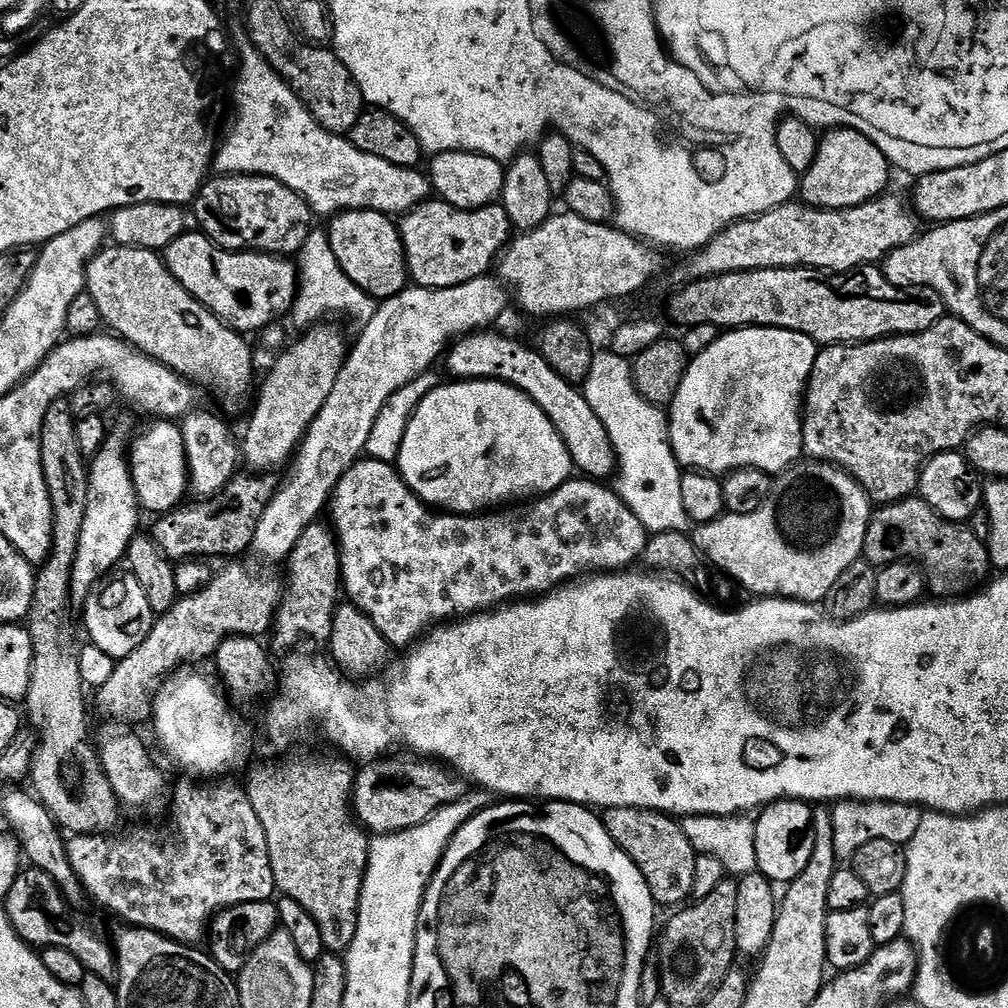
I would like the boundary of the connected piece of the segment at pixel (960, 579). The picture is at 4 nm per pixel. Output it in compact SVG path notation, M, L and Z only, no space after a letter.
M919 498L895 500L873 511L866 530L863 559L877 566L899 560L919 564L928 577L927 591L931 595L933 592L936 598L947 597L951 588L975 589L983 585L994 572L987 543L978 539L967 523L942 518L942 514L935 512L925 500Z

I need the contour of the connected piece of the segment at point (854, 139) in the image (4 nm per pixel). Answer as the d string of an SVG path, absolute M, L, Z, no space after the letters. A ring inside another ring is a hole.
M839 126L820 136L820 145L810 166L802 173L798 196L811 208L857 208L867 200L885 195L890 163L882 150L856 128Z

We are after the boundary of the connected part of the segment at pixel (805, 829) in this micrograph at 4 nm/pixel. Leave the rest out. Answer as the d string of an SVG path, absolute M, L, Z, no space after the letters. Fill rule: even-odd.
M778 800L767 805L755 819L757 871L774 884L789 884L806 870L814 852L813 809L801 800Z

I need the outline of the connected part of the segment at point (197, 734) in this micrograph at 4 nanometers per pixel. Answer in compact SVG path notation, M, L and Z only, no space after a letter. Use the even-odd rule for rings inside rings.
M192 672L189 676L177 675L161 689L150 717L150 724L156 727L156 736L164 747L164 752L180 768L200 774L202 778L220 778L223 772L232 772L248 760L248 732L244 724L235 716L233 705L221 689L208 676Z

